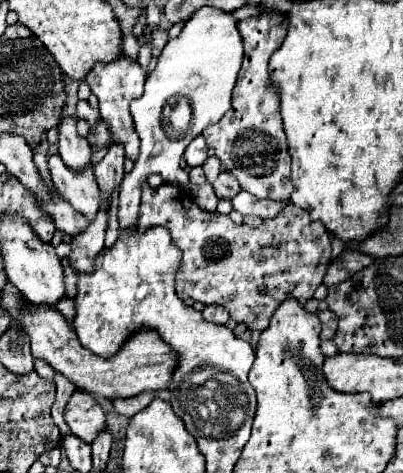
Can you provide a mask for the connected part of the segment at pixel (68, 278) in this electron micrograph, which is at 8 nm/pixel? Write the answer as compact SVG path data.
M67 257L61 259L61 265L63 265L63 271L65 271L65 289L67 289L67 295L75 297L75 293L77 293L77 277L73 273L73 267L71 267Z

